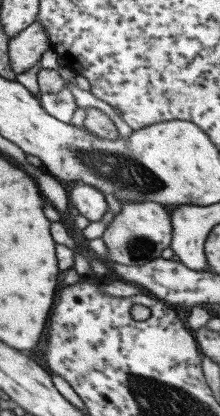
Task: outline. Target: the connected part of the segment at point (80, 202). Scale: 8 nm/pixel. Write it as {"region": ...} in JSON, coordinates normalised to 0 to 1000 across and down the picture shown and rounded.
{"region":[[[314,440],[305,447],[309,481],[355,514],[409,531],[441,531],[486,502],[468,466],[395,442]]]}

